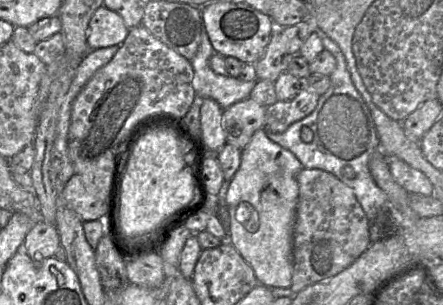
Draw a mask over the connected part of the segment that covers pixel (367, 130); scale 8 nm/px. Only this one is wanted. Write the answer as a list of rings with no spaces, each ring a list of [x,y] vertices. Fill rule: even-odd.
[[[315,26],[314,32],[321,39],[324,49],[328,50],[336,60],[335,69],[329,75],[330,86],[324,94],[319,96],[315,109],[308,116],[292,123],[282,133],[266,131],[267,137],[283,148],[291,151],[299,159],[304,168],[327,171],[345,183],[349,183],[351,178],[354,178],[354,180],[362,180],[362,184],[370,185],[369,182],[375,181],[370,173],[368,162],[374,152],[378,150],[378,136],[371,112],[352,83],[345,58],[339,46]],[[303,127],[310,128],[313,133],[313,140],[310,143],[306,143],[301,139]]]

